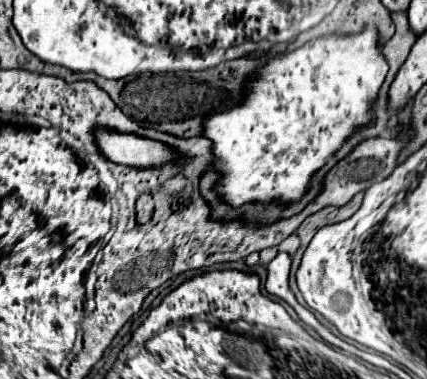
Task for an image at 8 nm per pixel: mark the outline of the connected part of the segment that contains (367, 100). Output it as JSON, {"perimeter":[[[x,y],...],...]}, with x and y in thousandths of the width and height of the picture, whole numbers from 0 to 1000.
{"perimeter":[[[859,74],[836,95],[761,95],[667,142],[663,153],[644,153],[593,216],[583,216],[583,253],[564,280],[499,301],[480,317],[475,359],[499,369],[504,443],[522,454],[522,480],[508,507],[522,512],[527,533],[546,544],[593,528],[630,533],[639,522],[686,533],[719,501],[728,459],[799,391],[803,369],[831,332],[850,332],[869,311],[864,280],[911,185],[883,100],[883,79],[874,74]]]}

